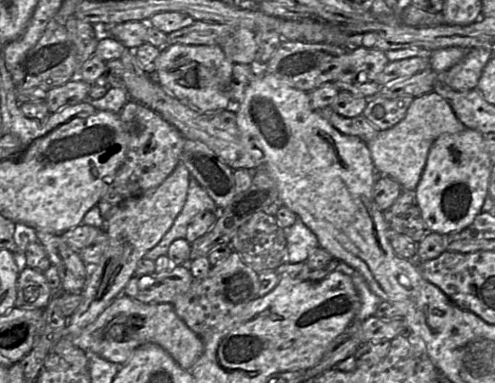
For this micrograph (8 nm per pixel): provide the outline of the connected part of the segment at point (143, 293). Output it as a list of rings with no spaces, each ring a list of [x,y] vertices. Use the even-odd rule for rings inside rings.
[[[180,265],[160,273],[132,276],[123,294],[147,304],[173,303],[194,280],[188,265]]]

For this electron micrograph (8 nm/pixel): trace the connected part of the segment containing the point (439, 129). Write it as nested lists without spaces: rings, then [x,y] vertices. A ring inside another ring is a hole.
[[[432,91],[414,98],[405,117],[390,129],[379,131],[378,135],[367,143],[376,173],[398,182],[403,191],[414,192],[424,170],[429,150],[435,140],[445,134],[462,132],[466,127],[457,119],[449,102],[439,93]]]

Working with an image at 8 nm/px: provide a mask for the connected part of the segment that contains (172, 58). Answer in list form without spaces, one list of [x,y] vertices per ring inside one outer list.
[[[174,44],[162,48],[156,60],[153,78],[172,96],[187,100],[203,112],[226,110],[231,102],[231,82],[234,63],[218,46]]]

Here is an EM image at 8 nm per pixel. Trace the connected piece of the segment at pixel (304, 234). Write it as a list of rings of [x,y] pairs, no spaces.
[[[299,219],[291,227],[283,229],[287,239],[287,263],[305,262],[319,247],[315,234]]]

